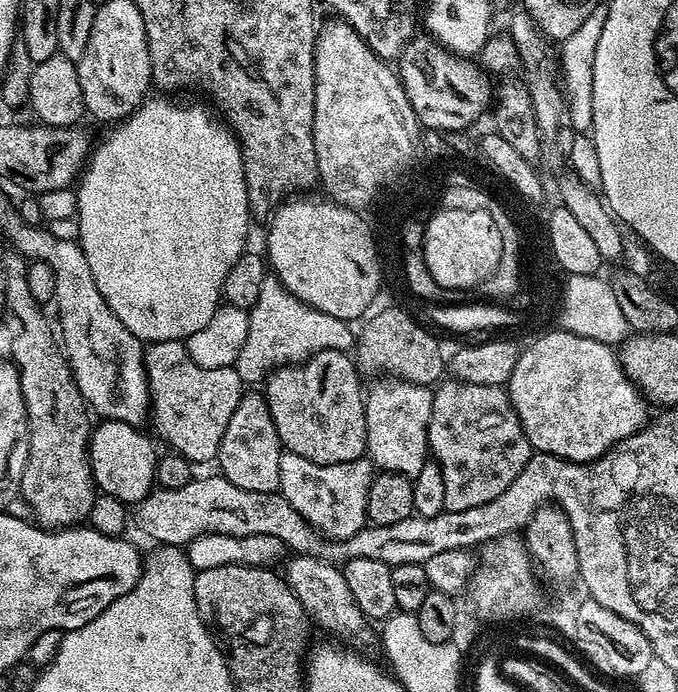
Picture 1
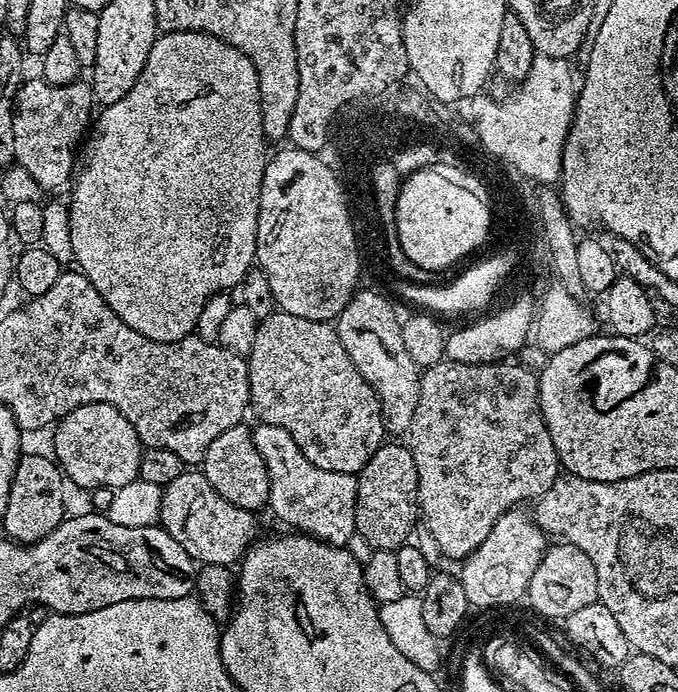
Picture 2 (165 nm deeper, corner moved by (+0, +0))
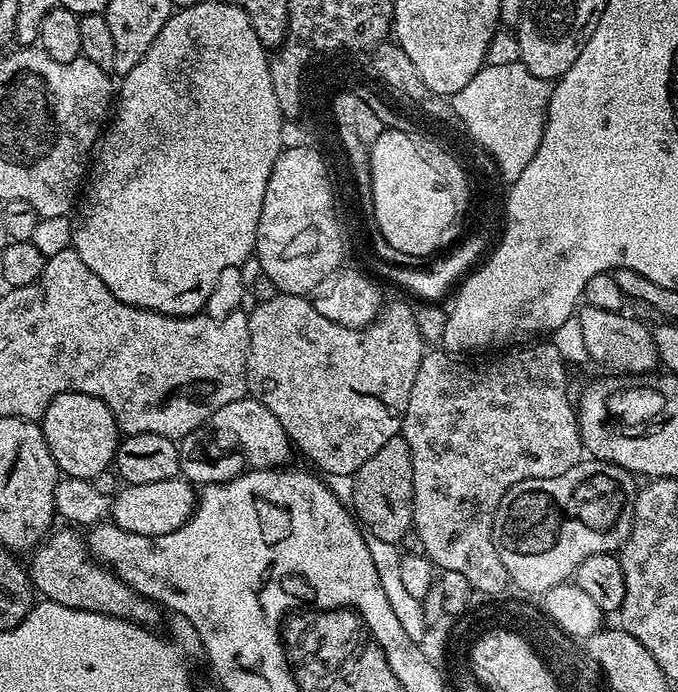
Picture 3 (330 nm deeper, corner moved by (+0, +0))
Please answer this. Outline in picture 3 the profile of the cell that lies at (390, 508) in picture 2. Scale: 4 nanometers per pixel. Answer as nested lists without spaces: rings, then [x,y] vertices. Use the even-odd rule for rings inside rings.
[[[403,435],[390,438],[386,446],[366,458],[351,484],[350,508],[364,532],[374,534],[374,538],[382,538],[382,542],[399,545],[404,535],[413,531],[414,466],[410,458],[410,446],[406,446]]]

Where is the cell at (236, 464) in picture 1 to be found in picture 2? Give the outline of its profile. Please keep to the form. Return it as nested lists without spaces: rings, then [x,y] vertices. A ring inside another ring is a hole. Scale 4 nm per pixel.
[[[241,422],[230,426],[226,434],[218,434],[218,438],[210,442],[202,461],[202,471],[210,486],[214,486],[214,490],[218,490],[226,502],[234,502],[234,506],[242,506],[242,510],[256,514],[260,507],[264,508],[268,503],[270,478],[266,462],[255,446],[253,429],[246,425]]]

